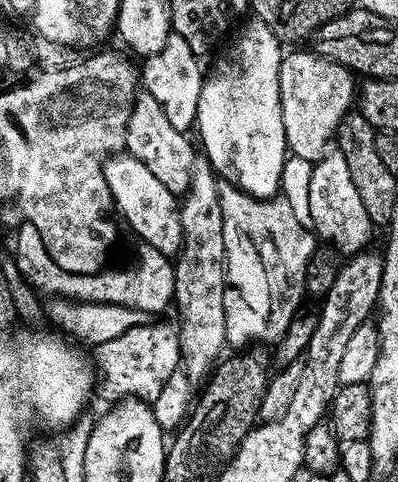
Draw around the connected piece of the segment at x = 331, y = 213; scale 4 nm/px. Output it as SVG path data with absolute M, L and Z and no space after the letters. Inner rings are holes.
M331 149L323 158L313 163L306 214L313 233L323 243L338 249L343 256L353 256L371 245L372 223L368 212L364 212L364 200L360 200L356 184L352 184L352 172L348 172L348 160L341 150Z

